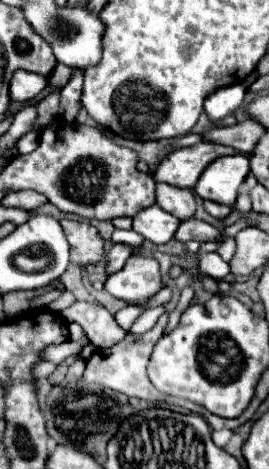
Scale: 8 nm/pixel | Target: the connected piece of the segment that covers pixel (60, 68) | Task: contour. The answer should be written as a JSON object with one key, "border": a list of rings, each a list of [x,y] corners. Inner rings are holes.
{"border":[[[58,64],[54,68],[54,72],[50,74],[50,82],[56,84],[56,86],[64,86],[70,80],[70,76],[72,76],[72,68],[68,68],[64,64]]]}

